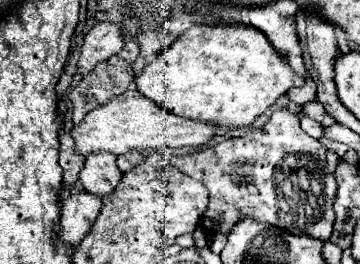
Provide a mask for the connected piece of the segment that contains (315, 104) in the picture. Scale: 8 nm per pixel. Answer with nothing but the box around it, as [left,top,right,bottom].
[304,100,336,126]

